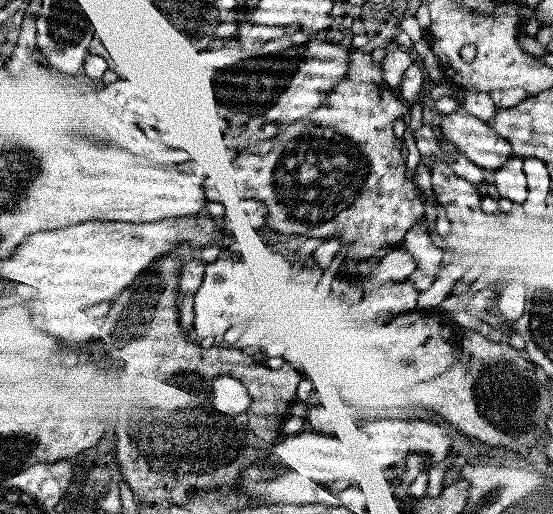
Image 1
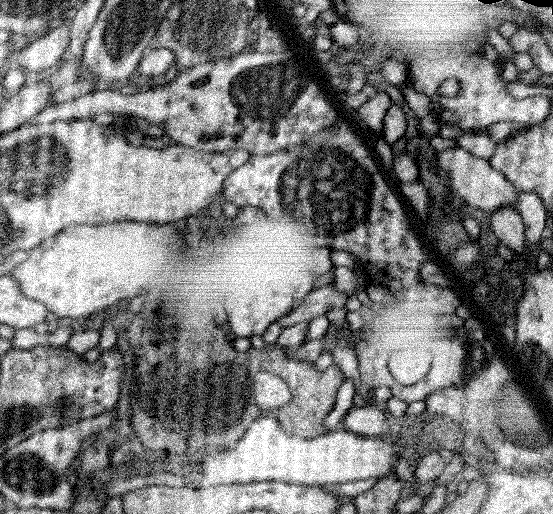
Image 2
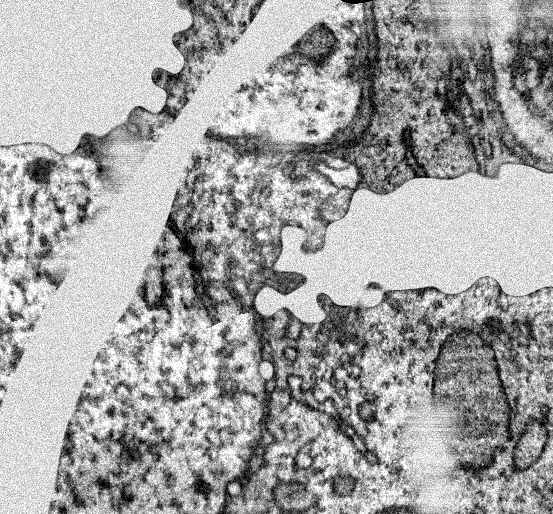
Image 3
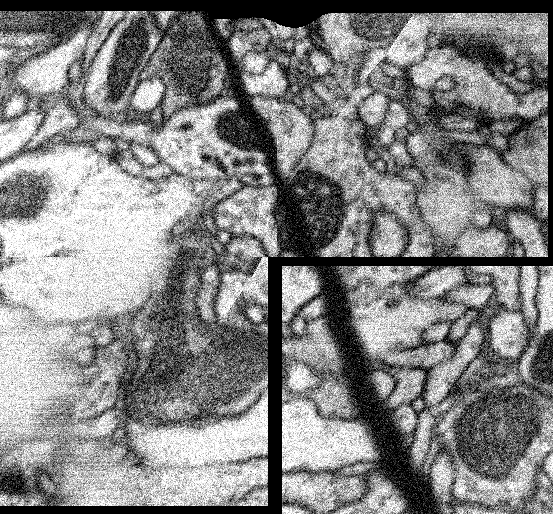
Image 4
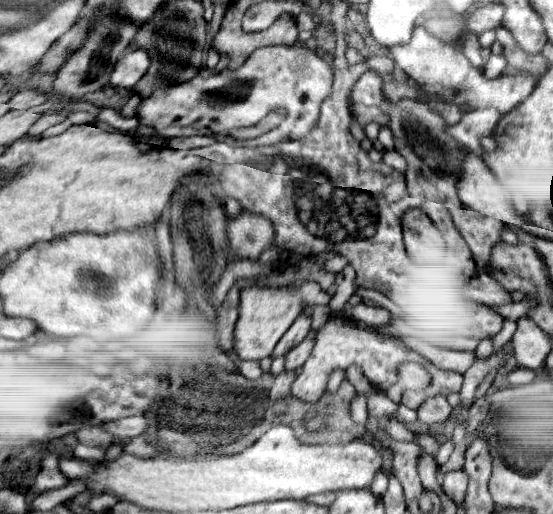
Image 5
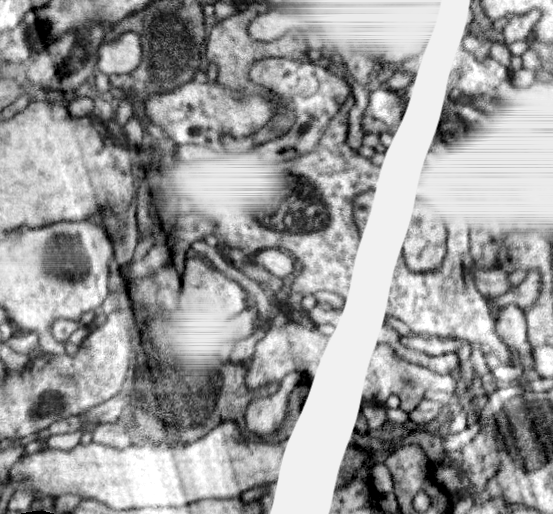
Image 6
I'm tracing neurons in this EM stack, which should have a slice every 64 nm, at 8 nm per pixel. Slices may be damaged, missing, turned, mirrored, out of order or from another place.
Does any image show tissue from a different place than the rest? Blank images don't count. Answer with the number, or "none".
3

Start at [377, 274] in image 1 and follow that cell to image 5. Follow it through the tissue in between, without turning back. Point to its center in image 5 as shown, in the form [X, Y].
[486, 290]

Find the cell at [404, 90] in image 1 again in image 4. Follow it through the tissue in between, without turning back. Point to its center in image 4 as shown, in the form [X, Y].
[398, 118]

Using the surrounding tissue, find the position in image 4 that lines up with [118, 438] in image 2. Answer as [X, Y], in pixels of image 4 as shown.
[104, 445]

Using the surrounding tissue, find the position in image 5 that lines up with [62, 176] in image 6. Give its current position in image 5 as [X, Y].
[83, 189]

